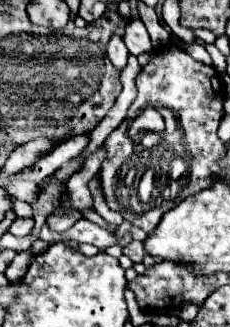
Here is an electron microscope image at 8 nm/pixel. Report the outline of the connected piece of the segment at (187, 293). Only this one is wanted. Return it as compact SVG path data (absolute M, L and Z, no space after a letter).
M162 261L148 267L146 273L138 275L128 287L134 291L142 311L146 307L170 309L184 301L194 301L200 306L208 297L208 289L198 284L194 273L182 269L182 265L174 265L174 261Z

